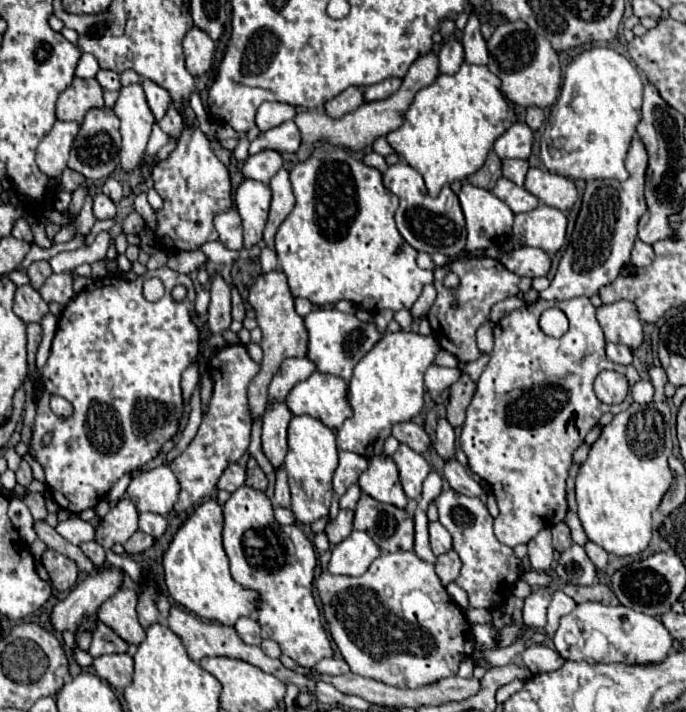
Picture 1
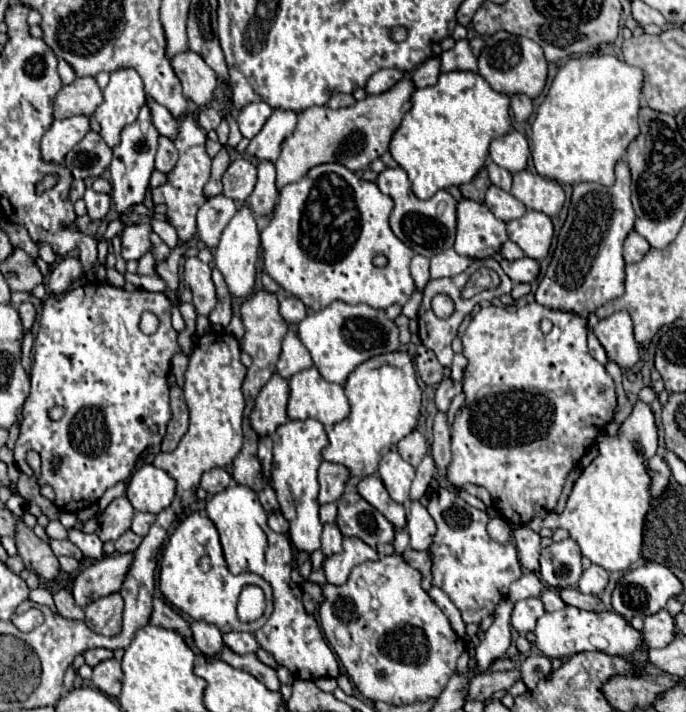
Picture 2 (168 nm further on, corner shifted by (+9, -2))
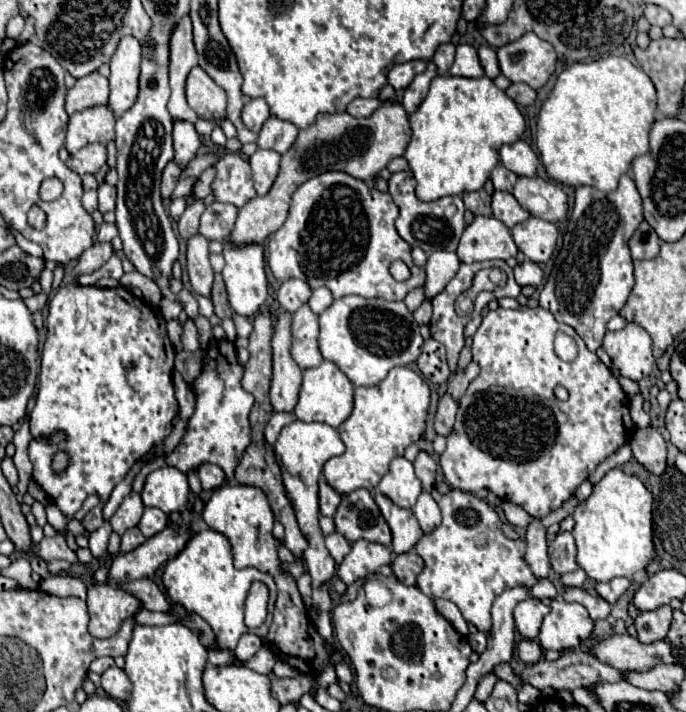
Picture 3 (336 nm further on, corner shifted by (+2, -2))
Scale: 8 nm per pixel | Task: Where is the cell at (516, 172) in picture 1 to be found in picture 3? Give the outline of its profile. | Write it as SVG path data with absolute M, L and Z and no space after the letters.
M498 164L494 170L492 170L492 182L494 182L494 188L496 190L502 190L502 192L512 192L514 190L514 184L518 180L518 176L514 172L510 172L508 168L504 168L502 164Z

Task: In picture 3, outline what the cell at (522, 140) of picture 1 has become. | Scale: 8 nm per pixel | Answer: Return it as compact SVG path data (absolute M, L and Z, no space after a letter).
M516 140L500 148L500 162L516 176L534 176L538 166L538 156L534 154L528 142Z

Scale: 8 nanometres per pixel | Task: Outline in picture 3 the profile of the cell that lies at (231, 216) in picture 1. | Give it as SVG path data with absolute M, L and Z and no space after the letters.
M212 202L206 206L200 218L200 234L208 240L218 240L224 242L236 224L238 218L238 208L234 204L224 204L224 202Z

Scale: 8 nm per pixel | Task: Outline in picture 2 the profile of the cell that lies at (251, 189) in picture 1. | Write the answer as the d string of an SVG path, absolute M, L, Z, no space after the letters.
M243 206L233 216L233 220L225 226L225 230L221 234L221 240L217 244L217 250L215 250L215 266L223 274L231 296L247 298L253 292L257 258L259 258L259 230L257 230L253 212L247 206Z

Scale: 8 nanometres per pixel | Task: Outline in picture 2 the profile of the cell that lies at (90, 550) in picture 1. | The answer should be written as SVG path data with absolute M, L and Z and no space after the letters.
M49 538L49 546L51 546L55 556L73 556L75 560L83 558L81 550L73 542L69 542L69 540L53 540L53 538Z

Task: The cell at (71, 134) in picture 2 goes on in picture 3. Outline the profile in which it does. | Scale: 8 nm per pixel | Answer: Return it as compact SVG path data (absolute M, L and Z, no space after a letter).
M94 106L82 112L76 112L68 120L66 132L66 150L70 154L78 152L82 146L90 142L102 142L114 138L114 116L108 112L108 106Z

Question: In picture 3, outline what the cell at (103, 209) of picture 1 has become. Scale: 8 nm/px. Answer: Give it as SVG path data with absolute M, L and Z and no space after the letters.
M100 184L98 186L98 210L100 214L106 214L110 210L114 210L114 204L116 204L116 188L114 186L108 186L108 184Z

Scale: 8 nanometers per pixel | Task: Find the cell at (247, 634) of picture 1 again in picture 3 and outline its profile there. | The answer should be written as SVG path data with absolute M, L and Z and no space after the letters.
M246 632L246 634L240 638L234 654L236 654L236 658L240 658L240 660L250 660L260 648L262 648L262 640L260 640L256 634Z

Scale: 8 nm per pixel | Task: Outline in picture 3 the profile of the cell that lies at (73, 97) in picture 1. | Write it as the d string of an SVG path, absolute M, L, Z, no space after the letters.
M98 72L78 78L66 94L66 112L74 114L108 102L108 80Z

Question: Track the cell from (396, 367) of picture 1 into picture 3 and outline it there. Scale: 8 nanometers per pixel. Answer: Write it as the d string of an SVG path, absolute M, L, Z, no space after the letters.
M394 366L388 376L376 386L360 386L354 390L354 410L338 428L346 452L330 458L324 464L328 484L342 496L358 488L376 490L392 458L402 456L404 450L418 442L426 428L430 408L430 388L420 374L408 366Z

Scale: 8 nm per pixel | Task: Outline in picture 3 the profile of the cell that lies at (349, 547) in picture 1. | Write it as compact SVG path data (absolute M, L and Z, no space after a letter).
M356 540L352 544L350 554L338 564L336 574L344 584L352 584L360 578L374 574L380 566L388 564L390 560L392 560L392 554L386 546L368 542L368 540Z

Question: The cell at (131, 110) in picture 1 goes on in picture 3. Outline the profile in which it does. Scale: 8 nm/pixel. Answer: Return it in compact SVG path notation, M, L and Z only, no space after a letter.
M126 36L120 40L116 54L110 60L110 102L108 108L120 118L132 108L138 98L138 80L140 80L140 60L142 48L136 40Z

